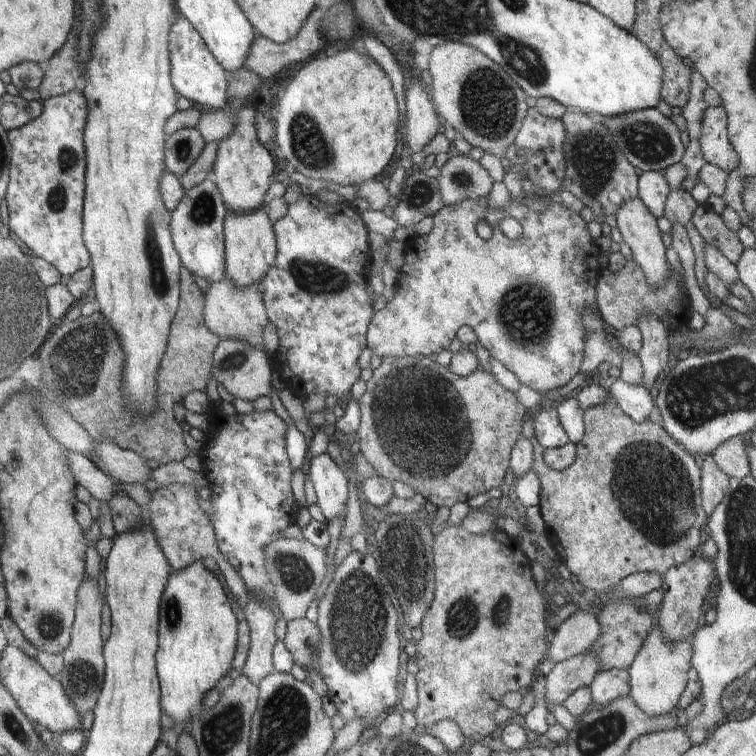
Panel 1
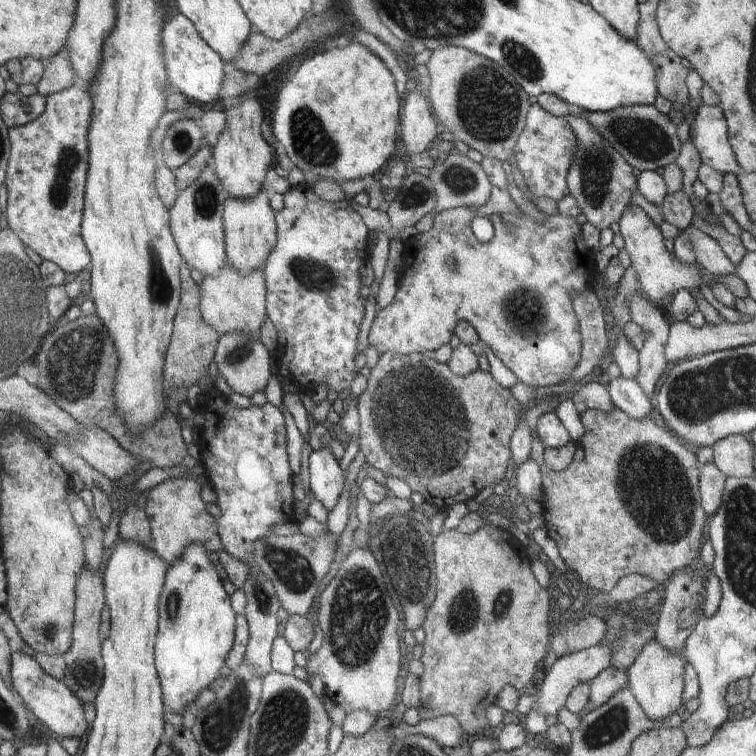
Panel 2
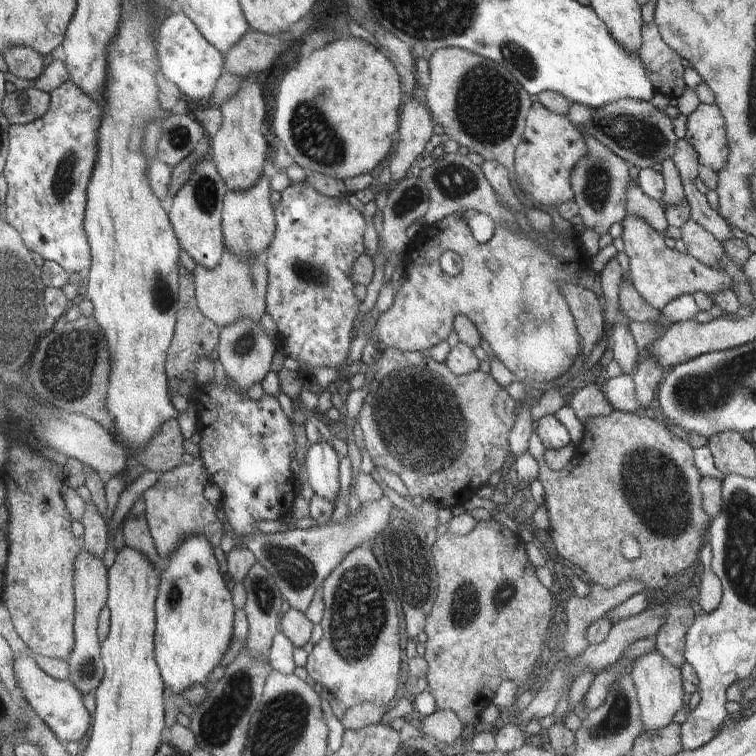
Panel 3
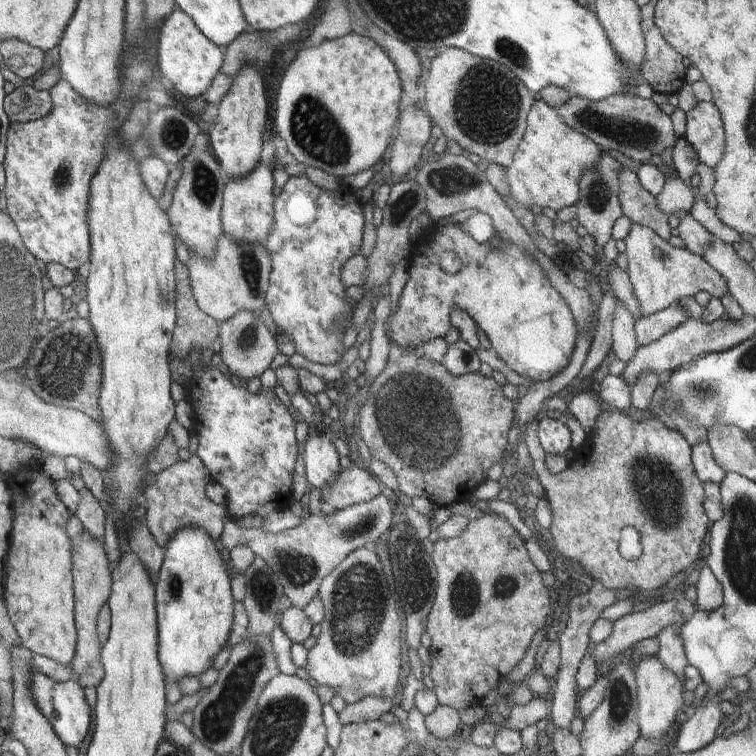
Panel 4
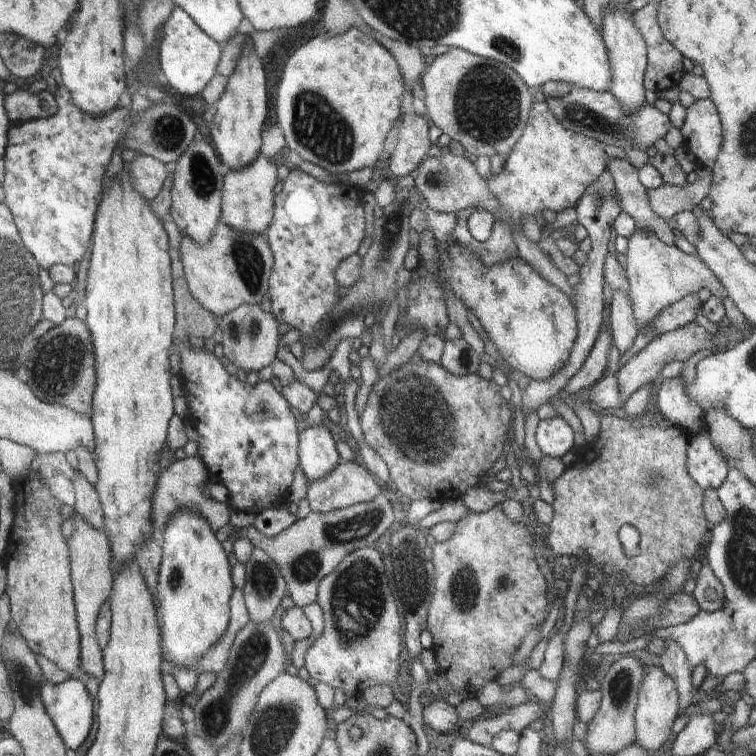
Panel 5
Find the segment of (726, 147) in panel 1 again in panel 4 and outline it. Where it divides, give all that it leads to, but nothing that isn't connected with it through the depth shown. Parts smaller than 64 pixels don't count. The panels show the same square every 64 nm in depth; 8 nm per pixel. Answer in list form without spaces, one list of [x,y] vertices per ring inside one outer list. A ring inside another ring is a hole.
[[[699,101],[698,105],[685,114],[686,130],[684,140],[695,148],[699,160],[714,169],[722,160],[725,151],[725,128],[720,111],[710,102]]]

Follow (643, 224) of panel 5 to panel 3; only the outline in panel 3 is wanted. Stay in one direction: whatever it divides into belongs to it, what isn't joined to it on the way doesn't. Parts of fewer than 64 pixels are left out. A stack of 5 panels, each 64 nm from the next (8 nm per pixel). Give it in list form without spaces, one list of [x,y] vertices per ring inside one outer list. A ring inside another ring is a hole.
[[[632,179],[626,191],[625,207],[627,215],[642,217],[652,228],[662,234],[668,228],[664,206],[647,197]]]

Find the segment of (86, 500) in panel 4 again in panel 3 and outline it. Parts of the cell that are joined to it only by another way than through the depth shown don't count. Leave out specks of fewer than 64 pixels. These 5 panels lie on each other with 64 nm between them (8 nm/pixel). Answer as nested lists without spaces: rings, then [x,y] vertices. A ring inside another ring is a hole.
[[[94,504],[85,505],[85,511],[81,518],[84,526],[84,550],[88,551],[93,557],[102,559],[106,552],[108,530],[105,518],[100,516]]]

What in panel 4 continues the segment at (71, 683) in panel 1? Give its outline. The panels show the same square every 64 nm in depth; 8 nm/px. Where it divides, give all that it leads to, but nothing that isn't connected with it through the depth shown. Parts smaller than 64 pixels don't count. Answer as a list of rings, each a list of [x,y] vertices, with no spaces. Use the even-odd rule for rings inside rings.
[[[83,530],[81,544],[73,545],[72,574],[75,596],[75,627],[77,630],[76,650],[69,664],[73,679],[83,688],[97,687],[104,678],[105,670],[101,661],[101,644],[97,635],[97,618],[100,609],[107,603],[111,593],[111,565],[108,564],[103,546]]]

